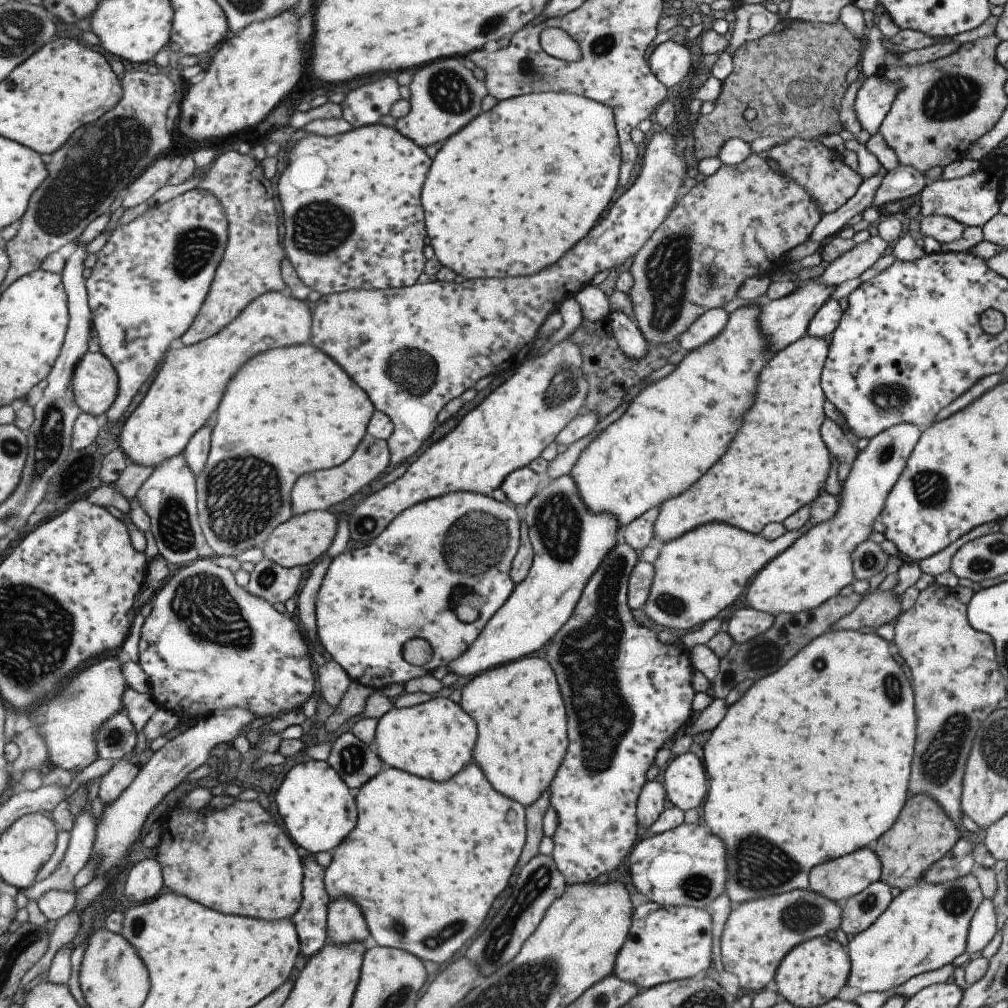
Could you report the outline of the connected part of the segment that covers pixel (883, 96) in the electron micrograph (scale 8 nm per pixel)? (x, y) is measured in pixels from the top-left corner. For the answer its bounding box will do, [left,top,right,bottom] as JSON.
[854,75,900,136]

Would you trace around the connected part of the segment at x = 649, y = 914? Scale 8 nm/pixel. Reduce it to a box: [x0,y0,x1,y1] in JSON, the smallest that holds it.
[612,901,712,988]

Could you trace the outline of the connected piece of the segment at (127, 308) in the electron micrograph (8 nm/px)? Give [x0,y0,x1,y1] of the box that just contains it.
[88,189,227,428]

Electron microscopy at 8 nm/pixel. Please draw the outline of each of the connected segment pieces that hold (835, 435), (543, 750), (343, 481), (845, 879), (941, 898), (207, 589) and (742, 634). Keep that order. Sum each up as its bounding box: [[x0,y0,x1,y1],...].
[[820,417,856,484],[459,656,568,807],[291,433,389,515],[808,846,880,903],[845,872,983,993],[138,558,316,721],[726,606,774,643]]

